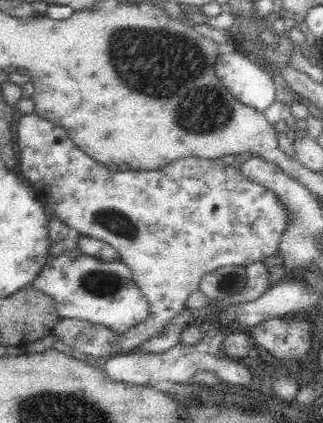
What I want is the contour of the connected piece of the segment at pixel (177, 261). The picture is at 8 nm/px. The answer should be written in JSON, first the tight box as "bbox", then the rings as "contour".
{"bbox":[16,112,289,353],"contour":[[[34,112],[19,117],[16,131],[18,132],[18,151],[20,151],[20,171],[24,174],[24,178],[32,184],[41,198],[44,197],[45,201],[48,201],[48,205],[50,205],[50,209],[54,215],[68,225],[69,228],[76,229],[81,235],[87,235],[88,237],[108,243],[109,246],[112,246],[116,250],[117,257],[132,270],[133,280],[149,304],[151,311],[150,318],[139,325],[131,327],[126,334],[122,334],[122,337],[116,341],[117,353],[135,351],[142,343],[152,340],[152,337],[156,337],[160,333],[164,333],[164,329],[166,329],[168,323],[172,323],[176,315],[179,315],[185,309],[185,304],[190,294],[200,290],[200,282],[204,276],[224,266],[246,267],[251,263],[262,262],[267,257],[279,253],[281,239],[289,226],[289,211],[285,209],[281,199],[278,199],[274,191],[244,177],[239,169],[232,164],[224,164],[220,157],[206,159],[190,155],[188,157],[180,157],[176,161],[171,161],[168,165],[164,165],[164,167],[158,167],[152,170],[134,170],[130,168],[124,171],[120,168],[116,172],[112,172],[108,170],[106,164],[90,158],[82,150],[78,149],[74,145],[74,142],[68,138],[68,134],[66,134],[64,128],[52,123],[49,119],[35,115]]]}

